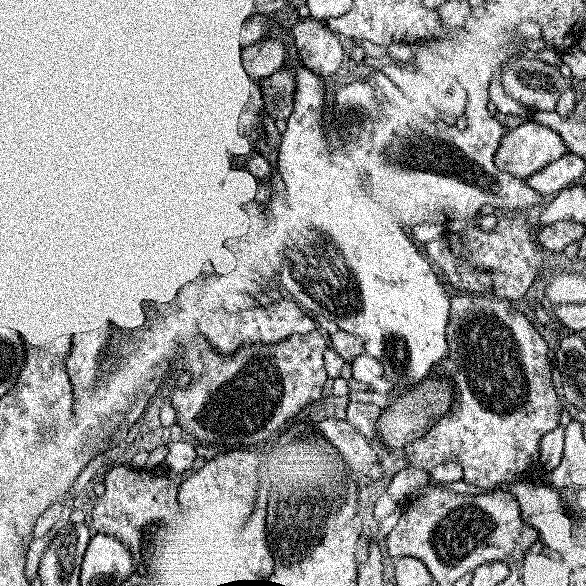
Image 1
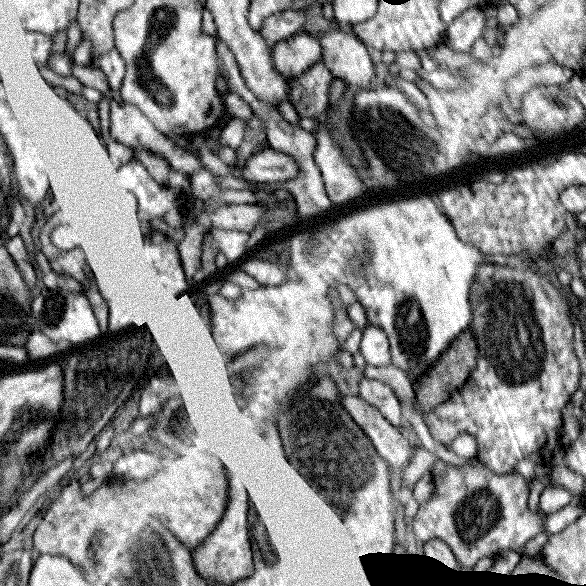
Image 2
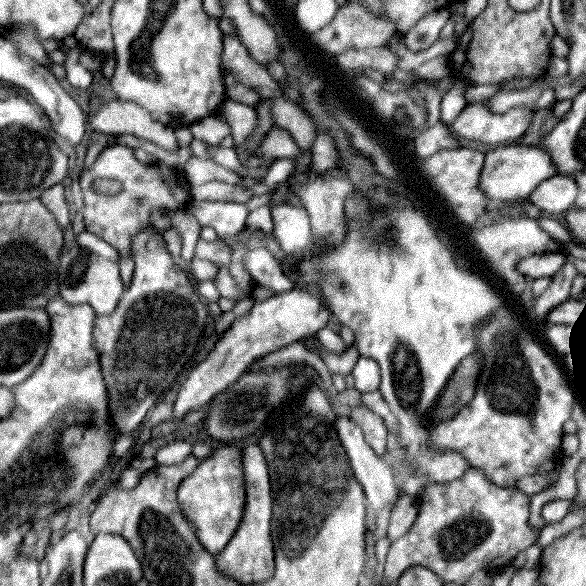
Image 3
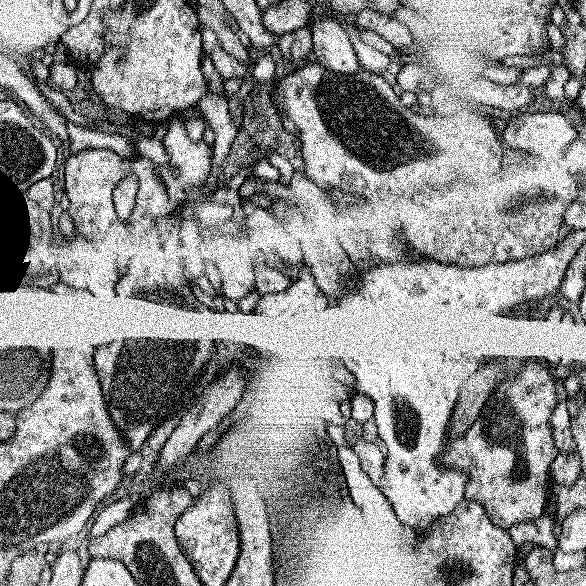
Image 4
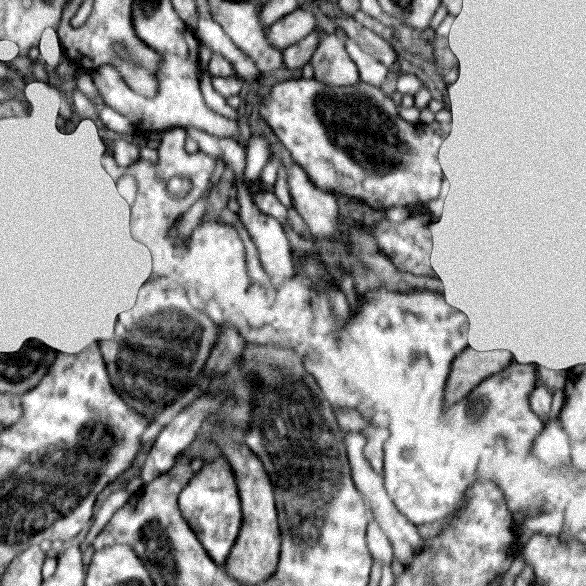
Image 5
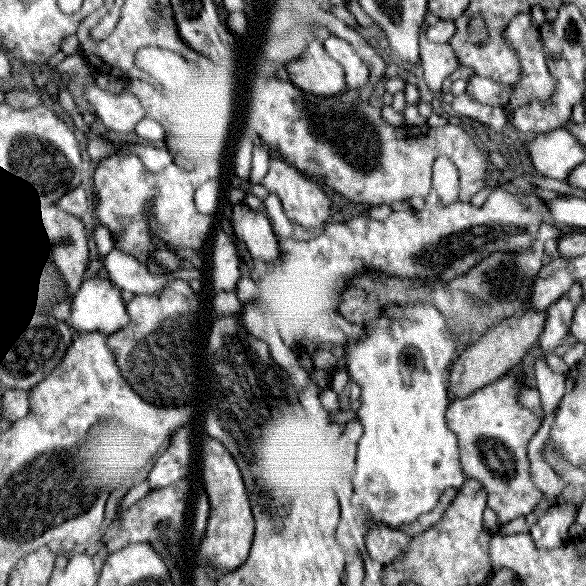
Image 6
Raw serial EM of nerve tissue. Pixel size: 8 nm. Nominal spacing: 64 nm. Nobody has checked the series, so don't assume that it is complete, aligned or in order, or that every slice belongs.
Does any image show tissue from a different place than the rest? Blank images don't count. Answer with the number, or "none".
none

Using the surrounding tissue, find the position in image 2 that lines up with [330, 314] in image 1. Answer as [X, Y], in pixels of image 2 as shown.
[344, 276]

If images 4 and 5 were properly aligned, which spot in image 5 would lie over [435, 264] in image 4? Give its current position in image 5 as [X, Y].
[417, 283]

